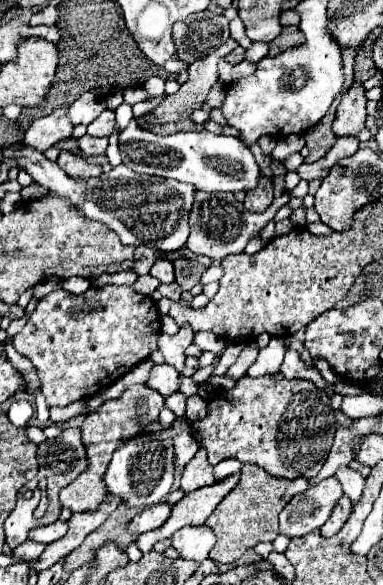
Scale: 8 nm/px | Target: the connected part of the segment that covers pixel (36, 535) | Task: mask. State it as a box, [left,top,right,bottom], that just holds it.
[29,521,67,545]

